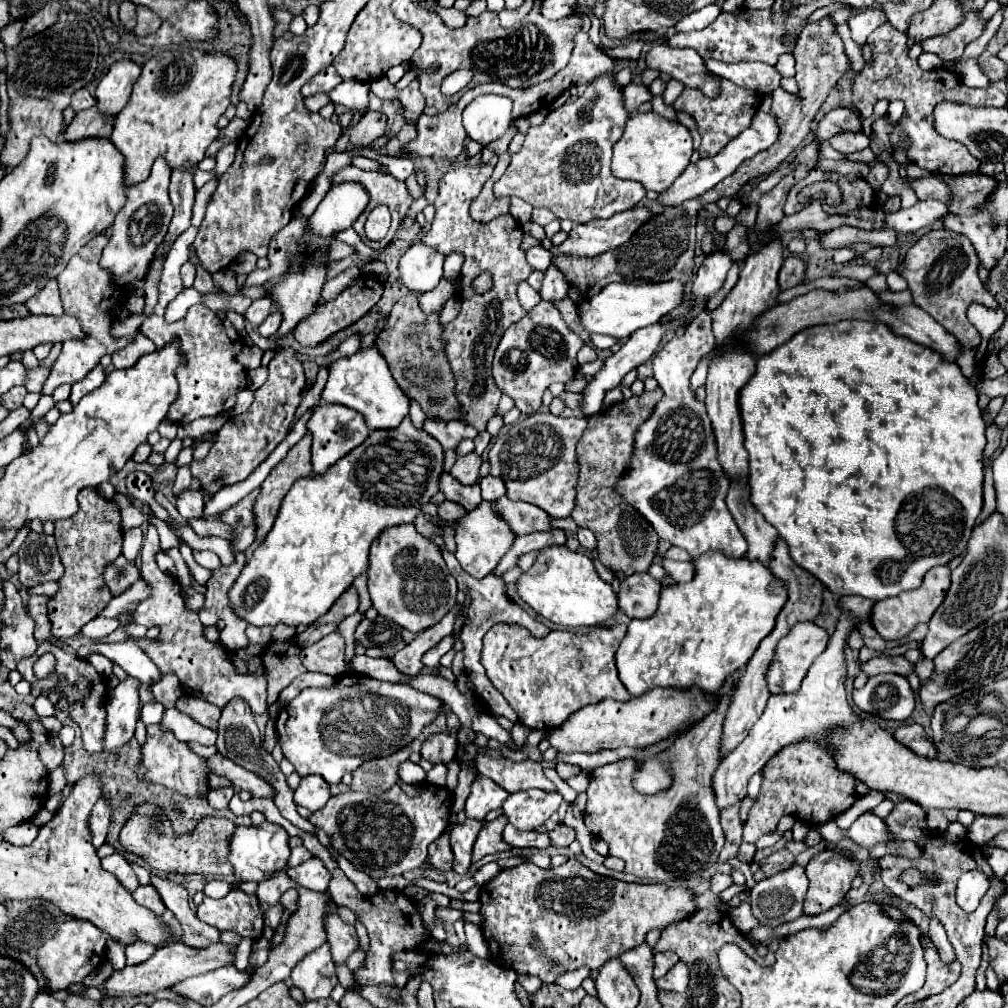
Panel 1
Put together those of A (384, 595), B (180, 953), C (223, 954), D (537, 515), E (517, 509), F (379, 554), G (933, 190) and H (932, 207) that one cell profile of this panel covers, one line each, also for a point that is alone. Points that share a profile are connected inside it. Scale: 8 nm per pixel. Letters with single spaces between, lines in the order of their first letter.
A F
B C
D E
G
H

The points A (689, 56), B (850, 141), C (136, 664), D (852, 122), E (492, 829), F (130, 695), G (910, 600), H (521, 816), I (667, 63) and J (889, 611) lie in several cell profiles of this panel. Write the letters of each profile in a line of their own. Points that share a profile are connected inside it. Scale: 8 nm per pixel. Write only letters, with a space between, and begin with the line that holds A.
A I
B
C
D
E
F
G J
H

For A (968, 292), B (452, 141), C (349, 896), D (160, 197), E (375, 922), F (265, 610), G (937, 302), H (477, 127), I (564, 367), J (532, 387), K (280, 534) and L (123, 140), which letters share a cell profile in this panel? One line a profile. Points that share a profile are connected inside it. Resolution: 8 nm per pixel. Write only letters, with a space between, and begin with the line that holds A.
A G
B
C E
D
F K
H
I J
L

